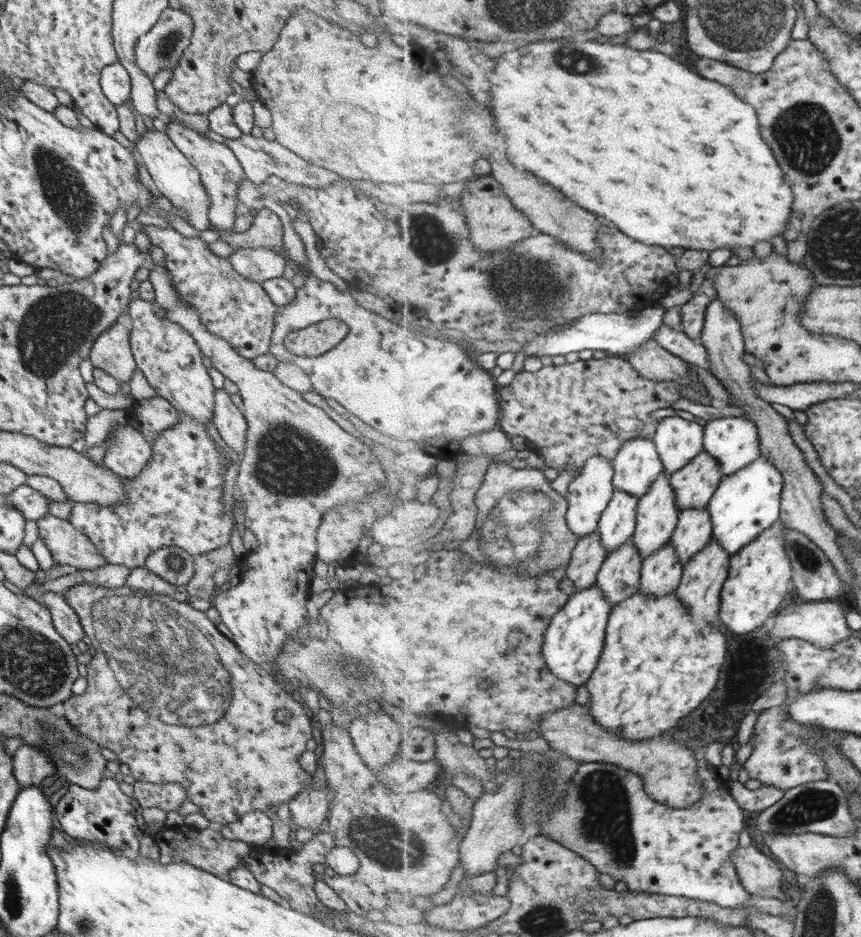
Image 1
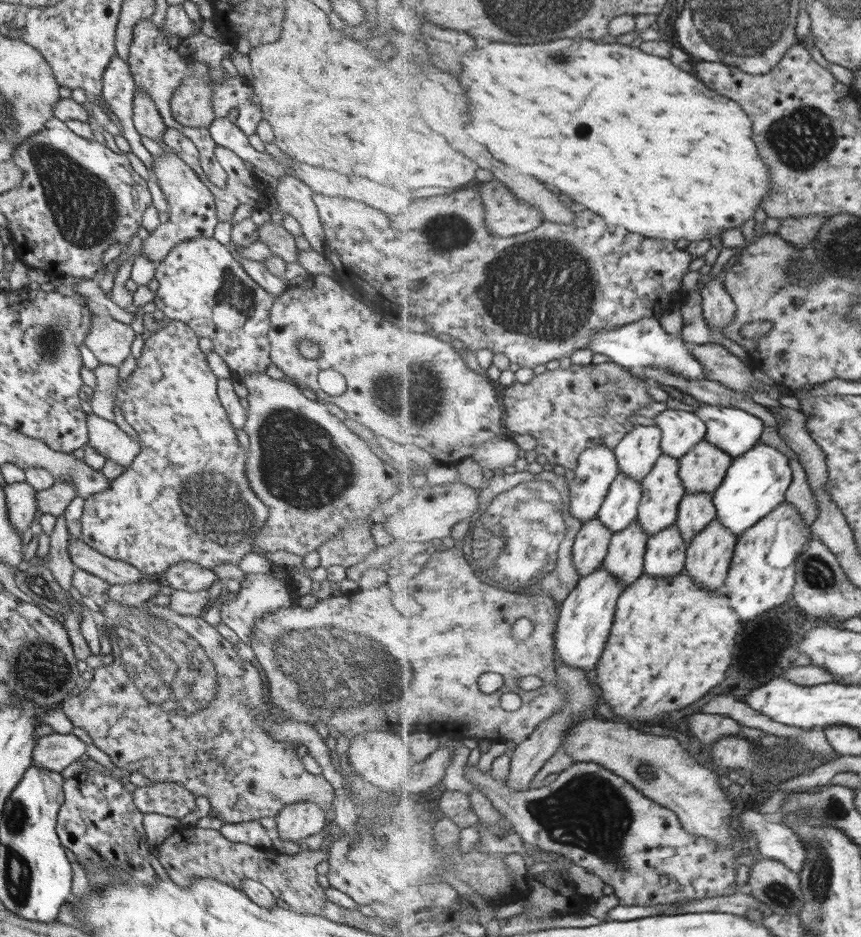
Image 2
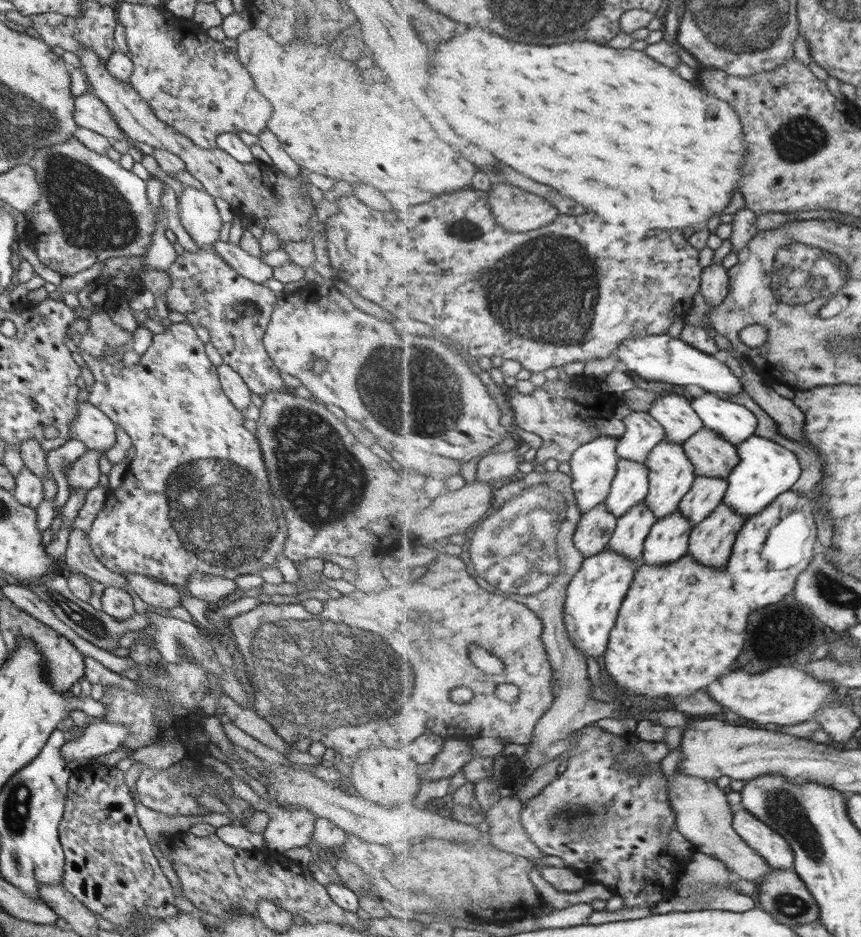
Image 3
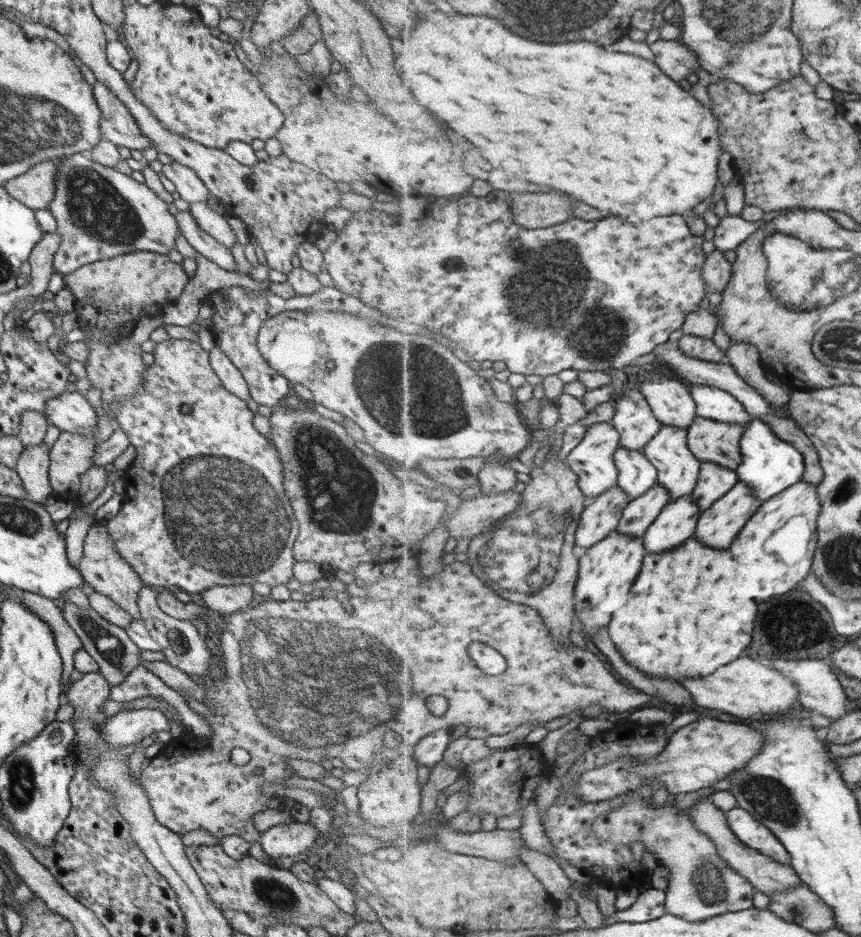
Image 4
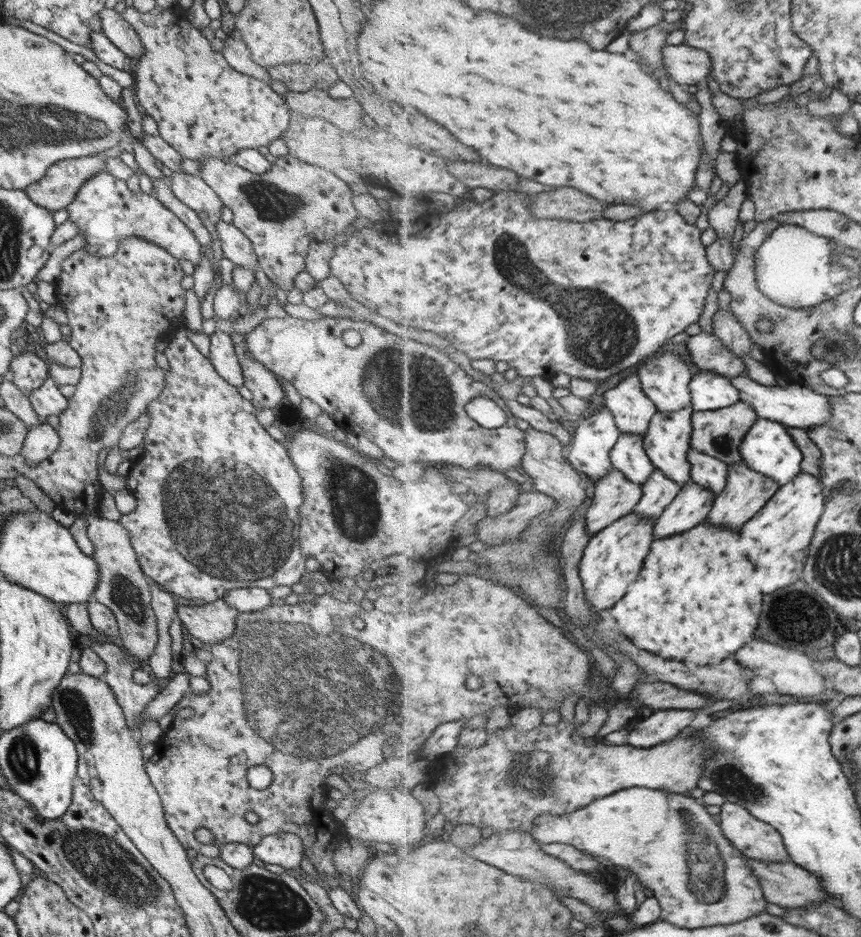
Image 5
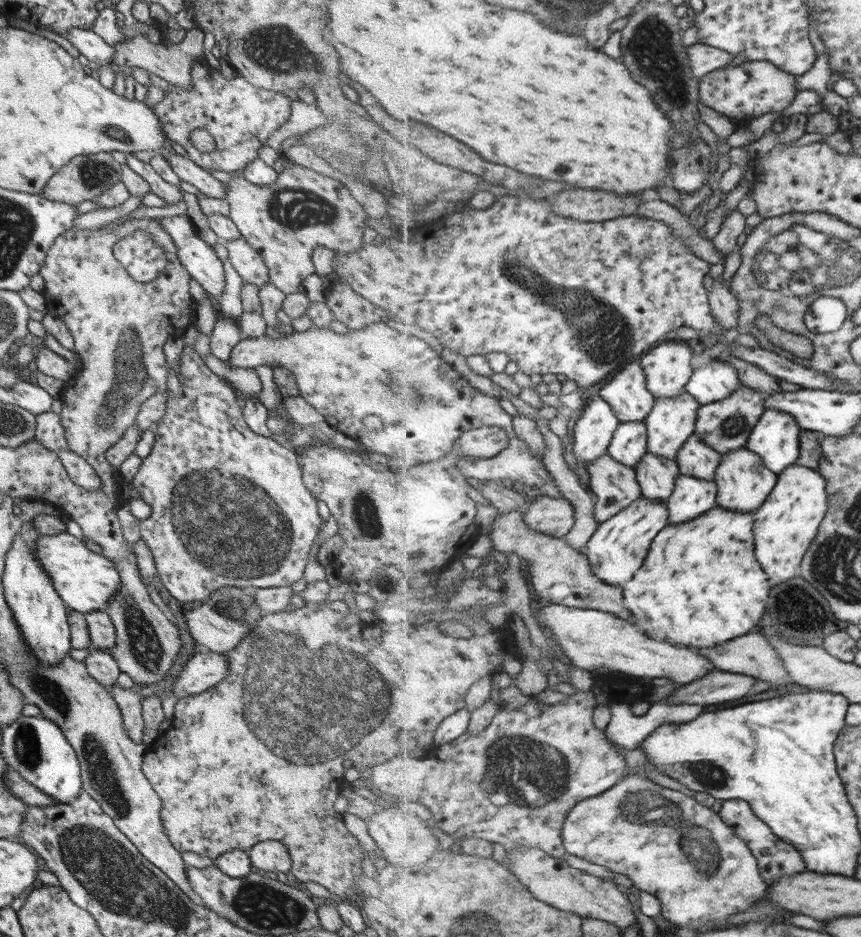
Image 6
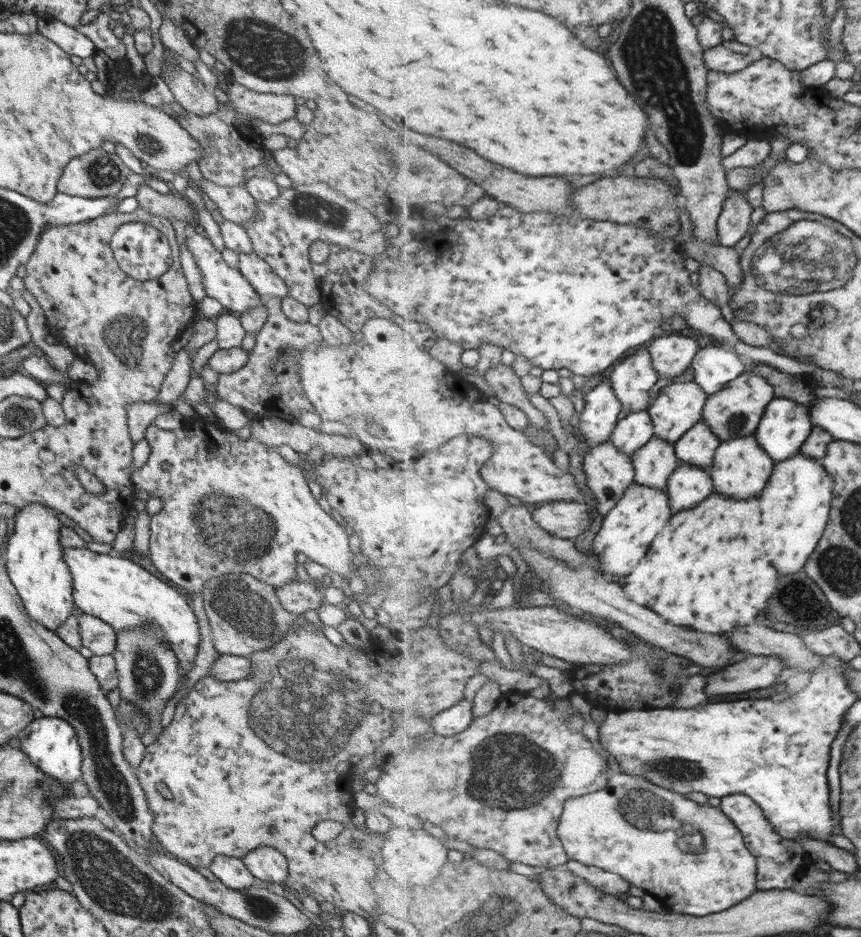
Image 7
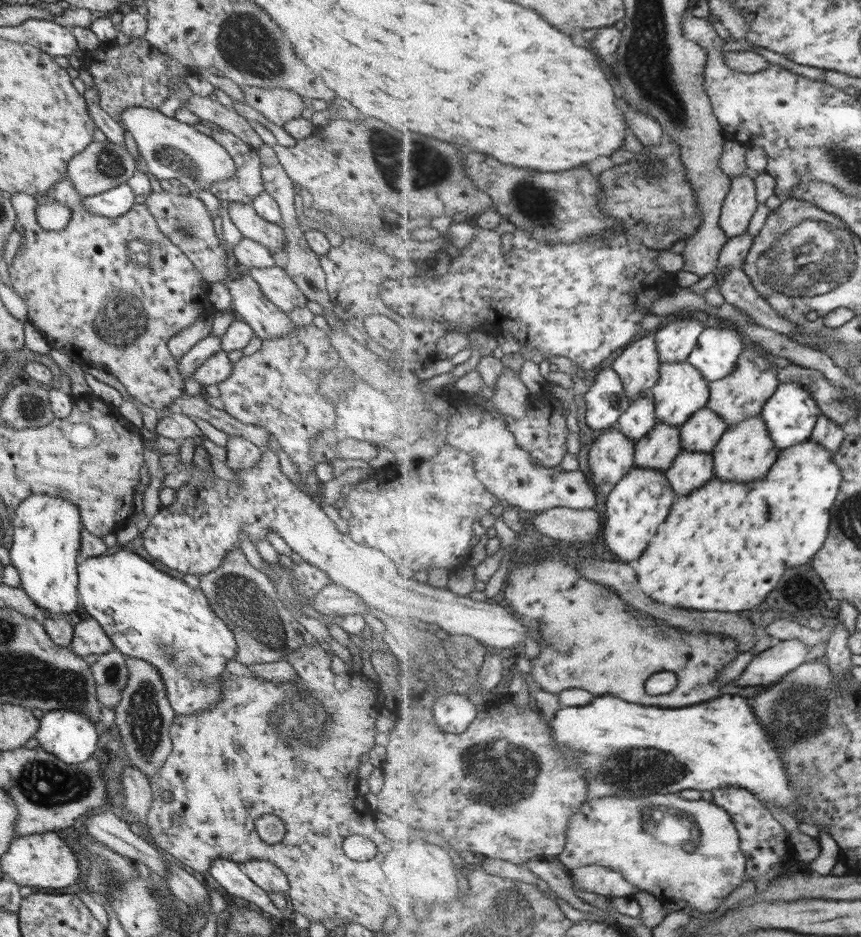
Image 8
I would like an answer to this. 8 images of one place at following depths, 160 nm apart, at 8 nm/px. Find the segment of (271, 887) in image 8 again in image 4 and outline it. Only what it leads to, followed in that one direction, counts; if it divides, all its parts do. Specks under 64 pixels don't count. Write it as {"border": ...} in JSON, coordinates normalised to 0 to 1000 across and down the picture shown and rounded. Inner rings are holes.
{"border":[[[324,878],[303,888],[300,900],[315,916],[343,916],[366,899],[368,890],[361,878]]]}

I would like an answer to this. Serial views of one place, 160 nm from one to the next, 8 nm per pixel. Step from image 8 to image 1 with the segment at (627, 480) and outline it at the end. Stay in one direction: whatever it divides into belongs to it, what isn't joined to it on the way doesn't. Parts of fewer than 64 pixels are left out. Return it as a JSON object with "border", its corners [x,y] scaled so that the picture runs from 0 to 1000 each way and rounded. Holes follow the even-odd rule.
{"border":[[[691,623],[686,629],[664,633],[655,649],[642,660],[633,677],[631,695],[638,715],[652,727],[672,733],[688,724],[702,697],[711,649],[703,633]]]}

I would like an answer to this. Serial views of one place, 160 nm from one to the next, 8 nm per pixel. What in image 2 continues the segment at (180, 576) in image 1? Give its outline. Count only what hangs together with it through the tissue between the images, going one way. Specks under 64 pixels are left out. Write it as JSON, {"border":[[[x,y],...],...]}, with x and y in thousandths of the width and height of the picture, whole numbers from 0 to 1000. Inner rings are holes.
{"border":[[[216,598],[195,604],[195,607],[188,610],[188,615],[190,623],[215,632],[242,629],[250,619],[253,619],[253,615],[246,608]]]}

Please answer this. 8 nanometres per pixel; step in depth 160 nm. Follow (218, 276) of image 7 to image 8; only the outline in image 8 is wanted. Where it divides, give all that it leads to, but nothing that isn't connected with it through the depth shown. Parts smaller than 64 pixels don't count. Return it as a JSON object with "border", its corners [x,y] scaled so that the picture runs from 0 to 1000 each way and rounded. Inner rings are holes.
{"border":[[[279,292],[273,298],[262,295],[256,302],[264,306],[268,316],[266,330],[293,350],[298,361],[322,361],[344,350],[332,334],[305,316],[298,302],[289,293]]]}

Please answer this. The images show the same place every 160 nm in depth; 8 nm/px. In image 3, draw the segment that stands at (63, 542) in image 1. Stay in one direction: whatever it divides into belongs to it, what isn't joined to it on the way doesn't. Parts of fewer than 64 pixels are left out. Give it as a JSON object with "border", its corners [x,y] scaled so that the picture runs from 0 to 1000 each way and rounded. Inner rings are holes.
{"border":[[[144,610],[143,615],[149,619],[152,632],[157,632],[160,638],[180,649],[197,651],[208,646],[209,638],[201,623],[187,622],[178,617]]]}

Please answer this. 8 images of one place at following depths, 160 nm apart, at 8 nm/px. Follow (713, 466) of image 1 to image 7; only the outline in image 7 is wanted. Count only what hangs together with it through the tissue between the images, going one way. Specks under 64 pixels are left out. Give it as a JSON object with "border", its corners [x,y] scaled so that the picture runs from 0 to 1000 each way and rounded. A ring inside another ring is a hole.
{"border":[[[868,393],[865,399],[844,409],[835,419],[825,422],[818,433],[818,448],[840,471],[875,464],[883,455],[892,431],[901,424],[901,416],[892,403]]]}

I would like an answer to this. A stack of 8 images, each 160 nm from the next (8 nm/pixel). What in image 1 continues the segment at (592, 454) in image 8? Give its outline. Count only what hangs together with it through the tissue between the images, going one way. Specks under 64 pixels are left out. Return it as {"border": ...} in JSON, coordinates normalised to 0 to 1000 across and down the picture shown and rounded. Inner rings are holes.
{"border":[[[695,568],[674,574],[659,606],[657,615],[667,622],[669,631],[686,629],[703,602],[707,588]]]}

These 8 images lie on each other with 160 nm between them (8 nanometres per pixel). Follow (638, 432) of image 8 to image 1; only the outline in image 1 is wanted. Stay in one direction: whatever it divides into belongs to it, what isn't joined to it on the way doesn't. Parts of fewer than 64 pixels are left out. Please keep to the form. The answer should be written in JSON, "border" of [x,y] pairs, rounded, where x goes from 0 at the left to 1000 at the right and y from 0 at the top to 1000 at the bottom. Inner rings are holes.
{"border":[[[714,523],[693,566],[707,590],[721,585],[735,574],[739,568],[742,533],[741,529]]]}

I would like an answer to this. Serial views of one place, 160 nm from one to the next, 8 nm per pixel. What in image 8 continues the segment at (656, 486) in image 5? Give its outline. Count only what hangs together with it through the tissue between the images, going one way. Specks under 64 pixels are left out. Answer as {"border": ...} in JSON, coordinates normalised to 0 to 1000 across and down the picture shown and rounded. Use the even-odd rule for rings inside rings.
{"border":[[[765,450],[757,462],[739,472],[739,498],[775,504],[792,479],[791,457]]]}

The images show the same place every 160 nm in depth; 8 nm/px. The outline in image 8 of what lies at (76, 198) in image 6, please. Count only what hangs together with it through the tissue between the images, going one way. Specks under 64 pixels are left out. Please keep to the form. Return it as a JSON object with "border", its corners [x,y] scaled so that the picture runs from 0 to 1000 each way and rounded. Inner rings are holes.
{"border":[[[107,150],[95,162],[82,169],[81,174],[78,175],[75,188],[82,194],[87,207],[99,211],[115,208],[117,205],[130,203],[138,196],[148,195],[158,181],[159,174],[152,169],[145,156],[136,156],[125,150]]]}

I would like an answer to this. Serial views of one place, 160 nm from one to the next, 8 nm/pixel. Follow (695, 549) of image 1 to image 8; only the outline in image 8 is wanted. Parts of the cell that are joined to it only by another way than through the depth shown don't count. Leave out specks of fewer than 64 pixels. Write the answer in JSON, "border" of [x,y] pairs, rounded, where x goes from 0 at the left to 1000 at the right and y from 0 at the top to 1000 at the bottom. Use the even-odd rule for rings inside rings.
{"border":[[[823,434],[807,441],[791,457],[793,478],[826,483],[846,460],[846,450]]]}

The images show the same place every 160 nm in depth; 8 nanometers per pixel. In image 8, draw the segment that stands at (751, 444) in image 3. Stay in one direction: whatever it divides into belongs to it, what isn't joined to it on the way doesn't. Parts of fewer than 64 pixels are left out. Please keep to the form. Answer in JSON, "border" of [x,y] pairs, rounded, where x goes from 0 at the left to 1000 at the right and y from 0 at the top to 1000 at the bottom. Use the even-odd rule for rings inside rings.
{"border":[[[907,409],[906,414],[887,433],[885,445],[906,480],[938,471],[955,440],[940,415],[930,409]]]}

